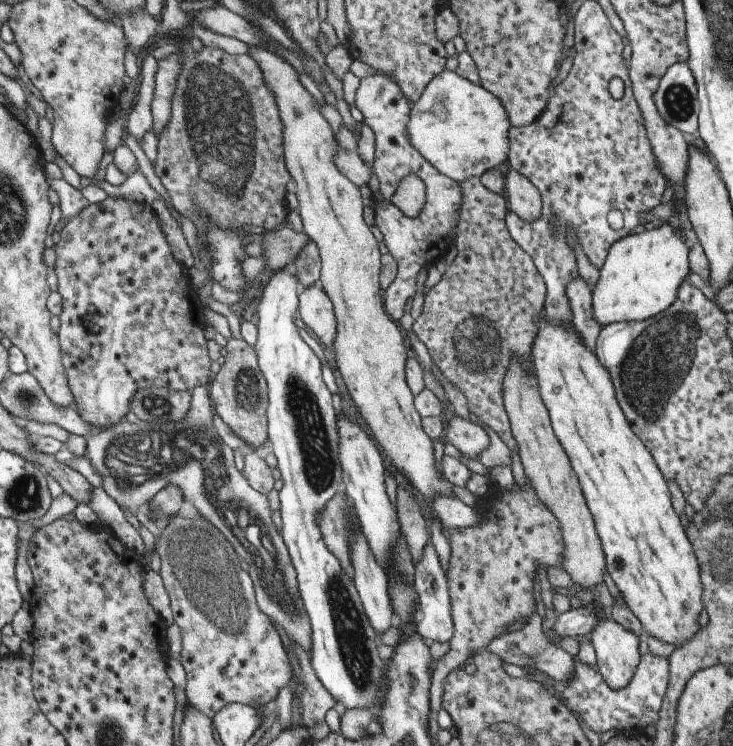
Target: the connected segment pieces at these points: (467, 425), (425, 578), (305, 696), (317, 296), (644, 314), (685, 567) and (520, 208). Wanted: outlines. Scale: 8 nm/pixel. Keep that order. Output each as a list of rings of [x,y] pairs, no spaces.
[[[456,414],[445,421],[445,426],[447,439],[458,449],[464,461],[466,458],[478,458],[480,452],[490,446],[490,437],[482,426],[473,424]]]
[[[428,542],[424,546],[424,552],[422,552],[422,558],[420,562],[415,565],[415,583],[416,591],[418,592],[419,611],[416,613],[416,632],[422,634],[424,639],[432,640],[433,642],[450,642],[450,639],[454,634],[454,624],[451,613],[451,600],[449,595],[448,583],[444,570],[442,570],[442,564],[440,564],[440,558],[438,558],[438,552],[434,548],[432,542]]]
[[[285,638],[291,656],[295,660],[298,681],[302,684],[302,693],[299,698],[302,701],[302,718],[307,728],[325,721],[326,712],[337,708],[334,696],[324,688],[318,680],[313,666],[311,665],[311,654],[308,654],[302,646],[293,644],[289,638]]]
[[[314,284],[310,288],[300,289],[299,317],[323,344],[334,346],[338,320],[332,301],[322,286]]]
[[[670,222],[642,233],[618,239],[599,270],[598,284],[591,289],[592,310],[604,327],[616,322],[640,322],[664,312],[674,304],[682,282],[688,278],[691,245]]]
[[[542,315],[541,327],[534,336],[531,354],[540,396],[548,409],[556,438],[570,456],[570,464],[578,476],[582,494],[594,516],[608,573],[620,596],[648,636],[677,645],[677,648],[684,646],[700,630],[698,618],[705,605],[699,564],[687,532],[672,506],[667,481],[651,452],[626,422],[616,400],[610,374],[604,370],[596,353],[582,342],[573,324],[566,326],[546,322],[546,316]]]
[[[505,167],[505,190],[510,211],[526,222],[536,222],[542,216],[542,197],[538,187],[518,170]]]

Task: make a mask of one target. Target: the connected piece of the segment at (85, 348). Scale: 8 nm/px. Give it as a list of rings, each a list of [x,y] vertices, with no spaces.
[[[110,197],[98,204],[89,203],[78,216],[73,216],[60,233],[60,241],[54,246],[56,251],[56,266],[54,270],[58,279],[58,292],[62,296],[63,311],[59,315],[61,320],[60,330],[57,333],[60,343],[62,364],[66,373],[70,392],[74,396],[73,408],[92,424],[94,430],[108,430],[116,426],[130,412],[130,400],[132,396],[145,388],[172,388],[177,391],[191,391],[198,386],[208,387],[213,376],[210,366],[212,360],[208,356],[208,344],[204,336],[206,330],[206,319],[202,306],[195,289],[189,282],[187,269],[181,265],[172,254],[172,249],[160,224],[157,221],[156,212],[151,205],[144,201],[131,201],[125,197]]]

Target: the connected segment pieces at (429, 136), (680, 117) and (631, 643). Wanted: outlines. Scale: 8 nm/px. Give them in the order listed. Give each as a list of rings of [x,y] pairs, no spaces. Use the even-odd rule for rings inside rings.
[[[447,67],[431,79],[423,89],[420,98],[414,102],[414,106],[410,109],[410,120],[406,124],[406,132],[408,132],[410,144],[440,174],[460,183],[468,178],[480,178],[487,170],[505,166],[510,150],[510,127],[511,122],[508,114],[498,98],[481,84],[472,84],[470,80],[459,77],[454,69]]]
[[[677,62],[666,70],[654,92],[654,104],[664,118],[664,124],[674,126],[687,137],[697,135],[698,87],[687,62]]]
[[[610,615],[600,619],[589,635],[604,682],[612,690],[626,688],[641,659],[638,636]]]

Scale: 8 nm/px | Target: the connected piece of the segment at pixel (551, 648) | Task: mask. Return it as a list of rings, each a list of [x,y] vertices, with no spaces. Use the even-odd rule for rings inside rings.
[[[538,605],[537,610],[532,612],[528,624],[523,625],[523,627],[517,631],[496,636],[483,650],[500,656],[500,658],[504,660],[504,663],[516,664],[516,666],[521,666],[522,668],[531,666],[542,671],[545,675],[554,678],[556,682],[558,682],[558,680],[560,680],[560,682],[570,682],[570,678],[572,678],[572,674],[574,674],[574,664],[576,664],[576,660],[574,660],[574,657],[570,656],[568,652],[564,652],[562,648],[549,641],[547,633],[542,630],[542,620],[542,612]]]

